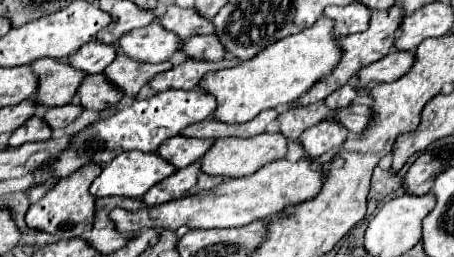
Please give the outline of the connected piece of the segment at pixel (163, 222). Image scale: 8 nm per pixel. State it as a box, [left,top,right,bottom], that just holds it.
[111,158,325,232]

